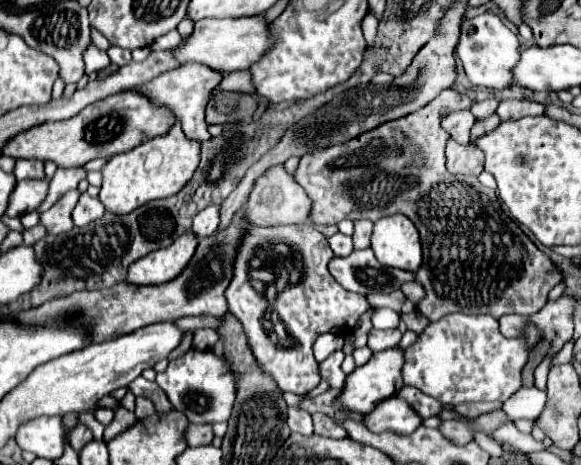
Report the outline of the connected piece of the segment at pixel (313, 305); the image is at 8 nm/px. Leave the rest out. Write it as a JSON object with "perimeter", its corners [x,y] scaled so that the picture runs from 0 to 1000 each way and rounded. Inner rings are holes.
{"perimeter":[[[534,477],[527,482],[503,482],[503,486],[461,486],[461,490],[434,490],[413,538],[403,568],[403,594],[389,624],[392,667],[399,680],[406,680],[423,714],[427,744],[448,778],[448,791],[454,804],[472,813],[482,839],[503,843],[503,847],[530,847],[551,826],[547,809],[547,778],[537,770],[537,740],[540,731],[558,718],[596,718],[606,710],[620,680],[637,662],[630,641],[623,632],[609,632],[592,624],[565,585],[565,563],[571,555],[571,538],[565,529],[565,516],[558,503],[551,503]],[[461,619],[489,619],[468,662],[468,684],[461,688]]]}

